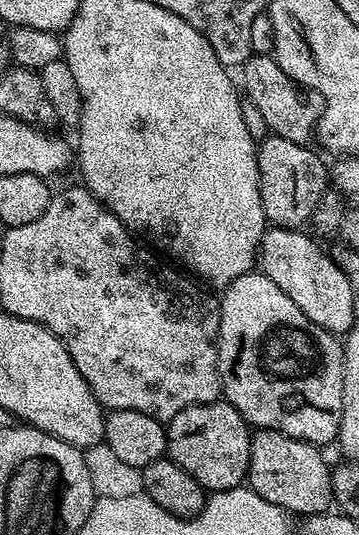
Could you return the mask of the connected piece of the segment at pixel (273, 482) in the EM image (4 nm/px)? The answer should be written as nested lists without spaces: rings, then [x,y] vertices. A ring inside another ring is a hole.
[[[259,428],[250,438],[249,487],[260,498],[280,506],[285,512],[299,517],[316,516],[327,511],[334,499],[330,481],[331,465],[321,456],[315,445],[280,434],[276,430]]]

